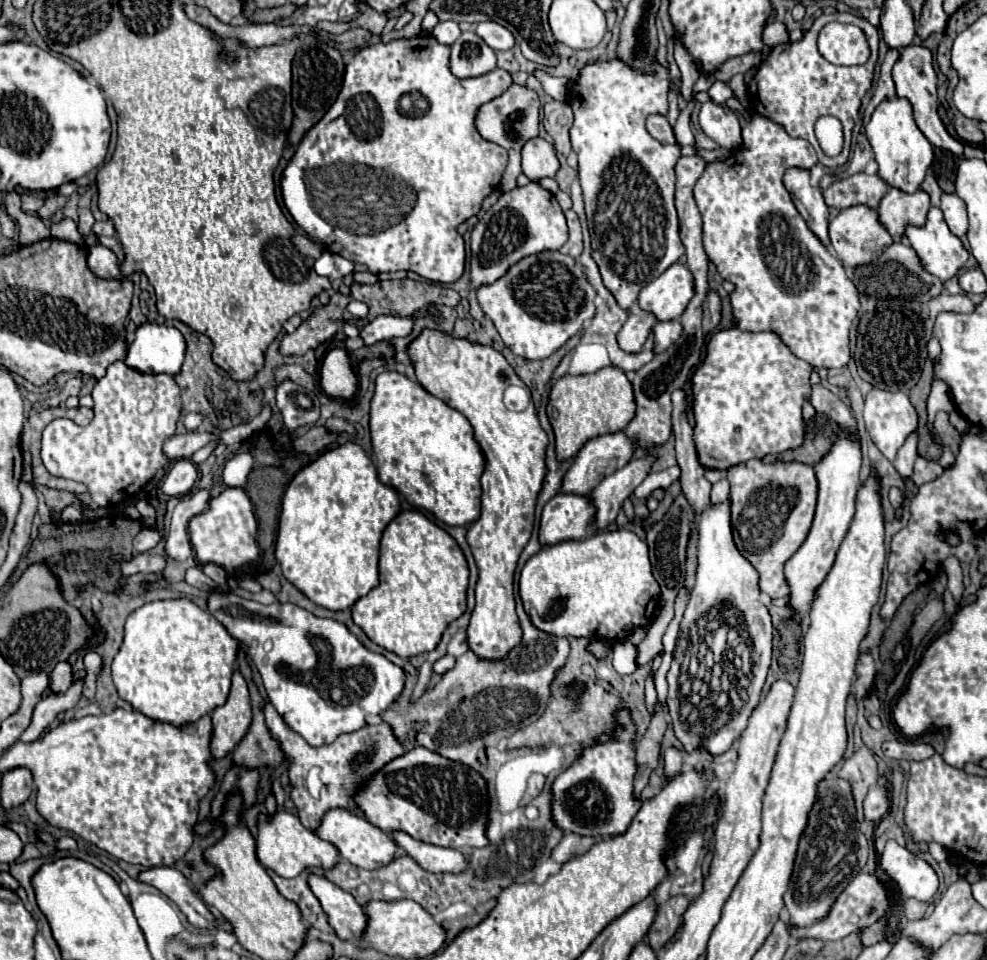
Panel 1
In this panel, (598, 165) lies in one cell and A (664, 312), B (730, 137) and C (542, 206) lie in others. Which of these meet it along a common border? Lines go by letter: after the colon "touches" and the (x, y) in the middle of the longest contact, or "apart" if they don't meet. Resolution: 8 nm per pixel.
A: touches (657, 276)
B: apart
C: apart

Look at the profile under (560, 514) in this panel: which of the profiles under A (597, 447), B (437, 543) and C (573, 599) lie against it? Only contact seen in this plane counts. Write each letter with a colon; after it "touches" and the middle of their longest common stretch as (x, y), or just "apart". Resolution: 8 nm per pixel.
A: touches (572, 494)
B: apart
C: touches (568, 540)

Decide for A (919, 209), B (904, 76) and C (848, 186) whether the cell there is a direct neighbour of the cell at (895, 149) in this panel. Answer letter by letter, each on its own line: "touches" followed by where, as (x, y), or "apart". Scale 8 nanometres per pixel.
A: touches (905, 192)
B: touches (915, 121)
C: touches (883, 180)

